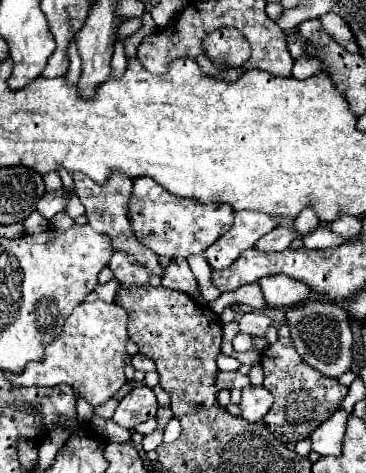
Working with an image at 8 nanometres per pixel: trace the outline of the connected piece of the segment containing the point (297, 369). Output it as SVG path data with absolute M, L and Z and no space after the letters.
M279 338L275 344L267 346L261 354L261 366L265 370L263 386L275 398L263 422L277 438L281 438L281 442L299 442L309 438L321 422L339 410L341 400L347 396L347 386L339 384L335 378L325 378L313 370L313 366L303 362L291 338Z

